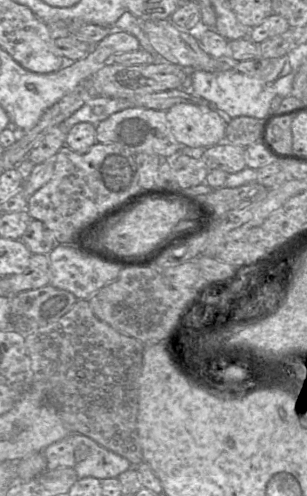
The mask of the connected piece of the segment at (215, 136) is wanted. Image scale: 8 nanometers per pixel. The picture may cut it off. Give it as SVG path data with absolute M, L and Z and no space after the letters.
M179 103L166 111L172 133L182 148L202 151L225 141L227 118L214 107Z

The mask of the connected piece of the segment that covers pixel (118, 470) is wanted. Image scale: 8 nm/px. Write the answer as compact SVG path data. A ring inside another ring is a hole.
M76 433L69 434L38 453L45 456L47 469L71 468L79 478L117 478L132 468L127 459Z

